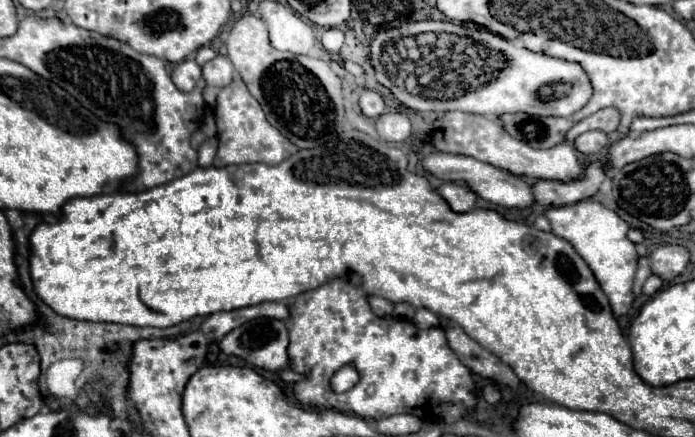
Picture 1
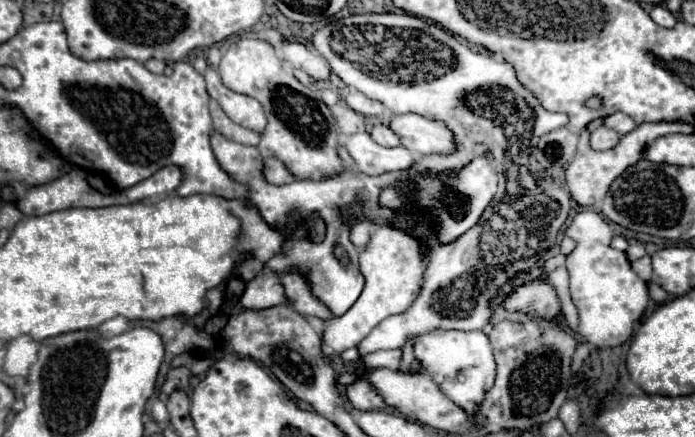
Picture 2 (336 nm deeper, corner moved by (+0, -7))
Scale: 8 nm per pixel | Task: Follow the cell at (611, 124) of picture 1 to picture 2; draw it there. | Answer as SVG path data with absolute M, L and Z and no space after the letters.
M613 113L605 117L605 125L611 125L611 129L615 129L619 135L627 135L637 127L637 123L625 113Z

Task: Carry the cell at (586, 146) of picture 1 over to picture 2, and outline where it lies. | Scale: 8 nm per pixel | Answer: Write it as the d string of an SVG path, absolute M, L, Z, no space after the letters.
M601 125L601 127L597 127L597 129L591 133L591 147L597 149L597 151L611 149L611 147L615 147L615 145L619 143L619 139L621 139L621 135L619 135L617 131Z

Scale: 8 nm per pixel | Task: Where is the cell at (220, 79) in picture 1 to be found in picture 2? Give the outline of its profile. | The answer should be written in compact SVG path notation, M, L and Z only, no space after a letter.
M207 67L203 77L205 77L205 83L207 83L209 97L213 97L221 105L221 109L227 113L227 117L231 121L235 121L241 127L259 131L259 133L265 129L267 117L265 117L265 111L263 111L263 107L257 99L227 89L223 85L219 73L213 67Z

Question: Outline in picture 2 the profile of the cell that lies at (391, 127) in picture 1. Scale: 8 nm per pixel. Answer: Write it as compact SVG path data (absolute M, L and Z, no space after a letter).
M383 123L373 125L371 137L373 137L379 145L383 145L383 147L397 147L397 145L401 145L401 143L399 143L399 137L395 137L395 133L391 133L391 129L387 129L387 125L383 125Z

